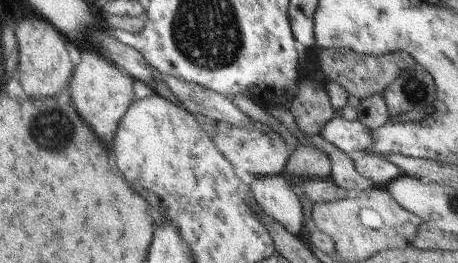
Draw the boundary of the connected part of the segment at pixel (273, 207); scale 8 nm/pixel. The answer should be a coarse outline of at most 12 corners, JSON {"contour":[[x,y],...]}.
{"contour":[[260,176],[257,204],[290,233],[307,227],[296,181]]}

